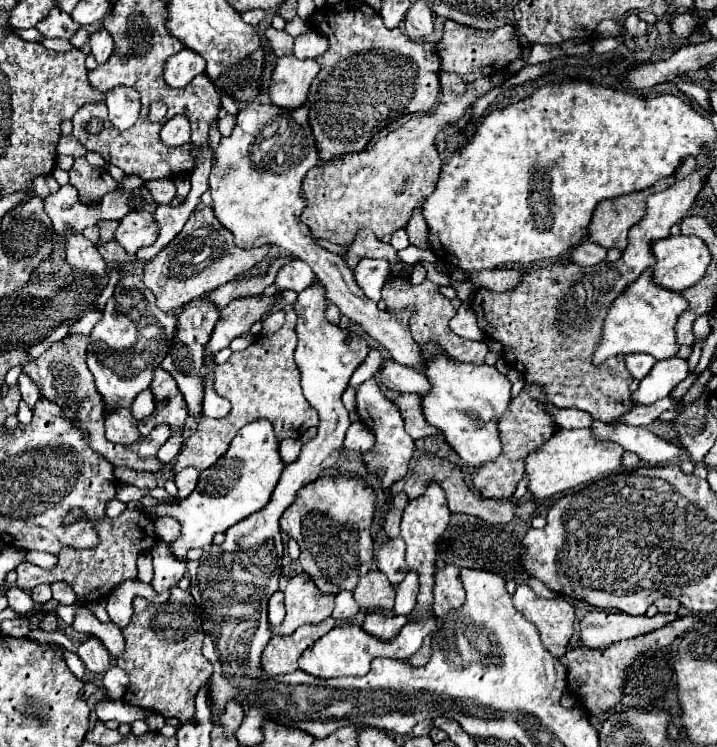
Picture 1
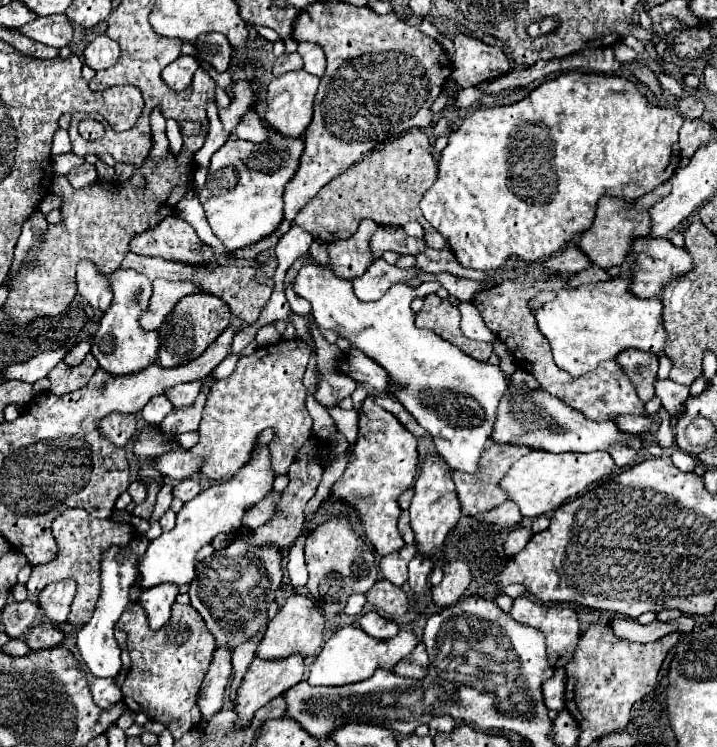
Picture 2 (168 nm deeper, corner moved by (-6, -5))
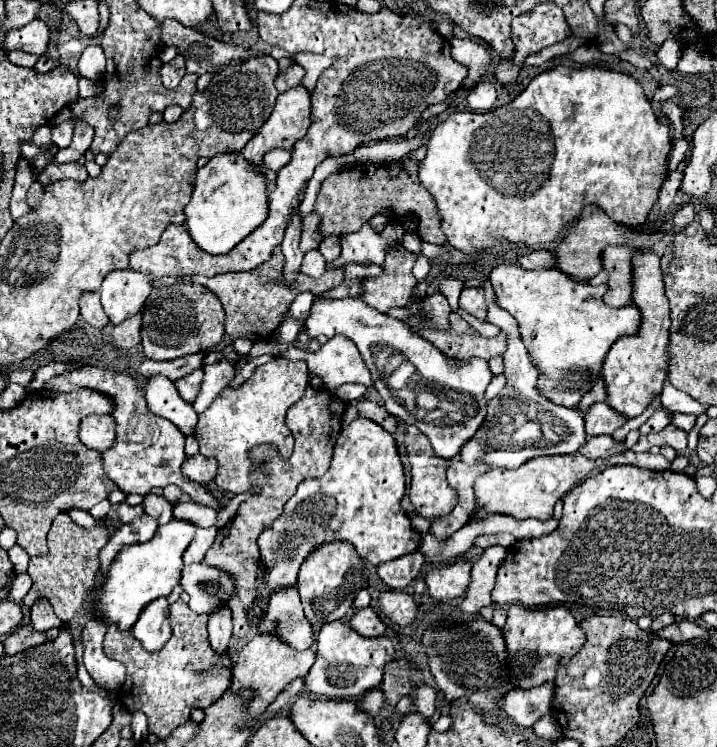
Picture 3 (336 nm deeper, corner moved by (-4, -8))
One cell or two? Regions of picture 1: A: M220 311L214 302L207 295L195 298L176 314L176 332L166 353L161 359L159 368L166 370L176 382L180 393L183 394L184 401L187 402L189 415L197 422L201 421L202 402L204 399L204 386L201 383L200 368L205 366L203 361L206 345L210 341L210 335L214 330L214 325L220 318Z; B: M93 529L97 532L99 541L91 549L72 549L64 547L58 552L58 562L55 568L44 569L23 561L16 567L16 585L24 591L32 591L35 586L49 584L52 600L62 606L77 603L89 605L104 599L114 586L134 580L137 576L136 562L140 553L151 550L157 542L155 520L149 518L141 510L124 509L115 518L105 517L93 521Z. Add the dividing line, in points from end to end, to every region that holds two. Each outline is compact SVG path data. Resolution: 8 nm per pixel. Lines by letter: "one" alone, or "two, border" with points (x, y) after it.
A: one
B: two, border (50, 585), (56, 580), (65, 581), (74, 592), (77, 602)

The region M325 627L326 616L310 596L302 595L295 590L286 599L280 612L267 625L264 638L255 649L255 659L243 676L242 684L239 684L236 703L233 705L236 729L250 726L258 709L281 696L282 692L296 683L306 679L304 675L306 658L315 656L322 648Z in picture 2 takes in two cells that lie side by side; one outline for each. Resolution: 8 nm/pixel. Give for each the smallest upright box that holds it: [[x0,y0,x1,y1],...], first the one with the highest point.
[[255,590,326,660],[233,654,306,729]]

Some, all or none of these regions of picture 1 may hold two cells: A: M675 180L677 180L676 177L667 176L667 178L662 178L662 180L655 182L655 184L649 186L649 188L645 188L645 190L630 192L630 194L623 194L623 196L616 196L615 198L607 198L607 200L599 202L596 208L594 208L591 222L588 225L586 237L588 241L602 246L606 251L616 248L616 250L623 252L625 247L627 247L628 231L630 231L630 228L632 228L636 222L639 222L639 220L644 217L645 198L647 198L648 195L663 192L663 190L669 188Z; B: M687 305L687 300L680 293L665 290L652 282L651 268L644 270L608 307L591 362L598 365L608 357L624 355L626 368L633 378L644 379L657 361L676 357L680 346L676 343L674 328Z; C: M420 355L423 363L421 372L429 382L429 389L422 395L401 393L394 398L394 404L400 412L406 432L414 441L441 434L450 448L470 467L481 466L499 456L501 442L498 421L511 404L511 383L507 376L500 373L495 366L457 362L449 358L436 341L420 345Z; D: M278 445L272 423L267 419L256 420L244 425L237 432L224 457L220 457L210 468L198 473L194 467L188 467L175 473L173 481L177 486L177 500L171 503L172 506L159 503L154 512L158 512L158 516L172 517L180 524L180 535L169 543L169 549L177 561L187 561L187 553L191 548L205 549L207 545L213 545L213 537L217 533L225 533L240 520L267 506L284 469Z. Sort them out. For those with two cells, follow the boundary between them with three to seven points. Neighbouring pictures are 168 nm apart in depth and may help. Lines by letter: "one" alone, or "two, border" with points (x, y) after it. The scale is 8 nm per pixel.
A: one
B: two, border (624, 355), (633, 352), (648, 353), (657, 360)
C: two, border (421, 395), (419, 406), (424, 420), (441, 433)
D: two, border (199, 473), (194, 489), (186, 497), (177, 499)

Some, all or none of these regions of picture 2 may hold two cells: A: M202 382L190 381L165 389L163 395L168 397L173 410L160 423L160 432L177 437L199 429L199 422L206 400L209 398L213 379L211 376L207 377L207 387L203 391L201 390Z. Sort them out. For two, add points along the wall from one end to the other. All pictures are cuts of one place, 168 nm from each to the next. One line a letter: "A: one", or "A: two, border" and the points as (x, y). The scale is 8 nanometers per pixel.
A: two, border (202, 391), (189, 406), (173, 410)

